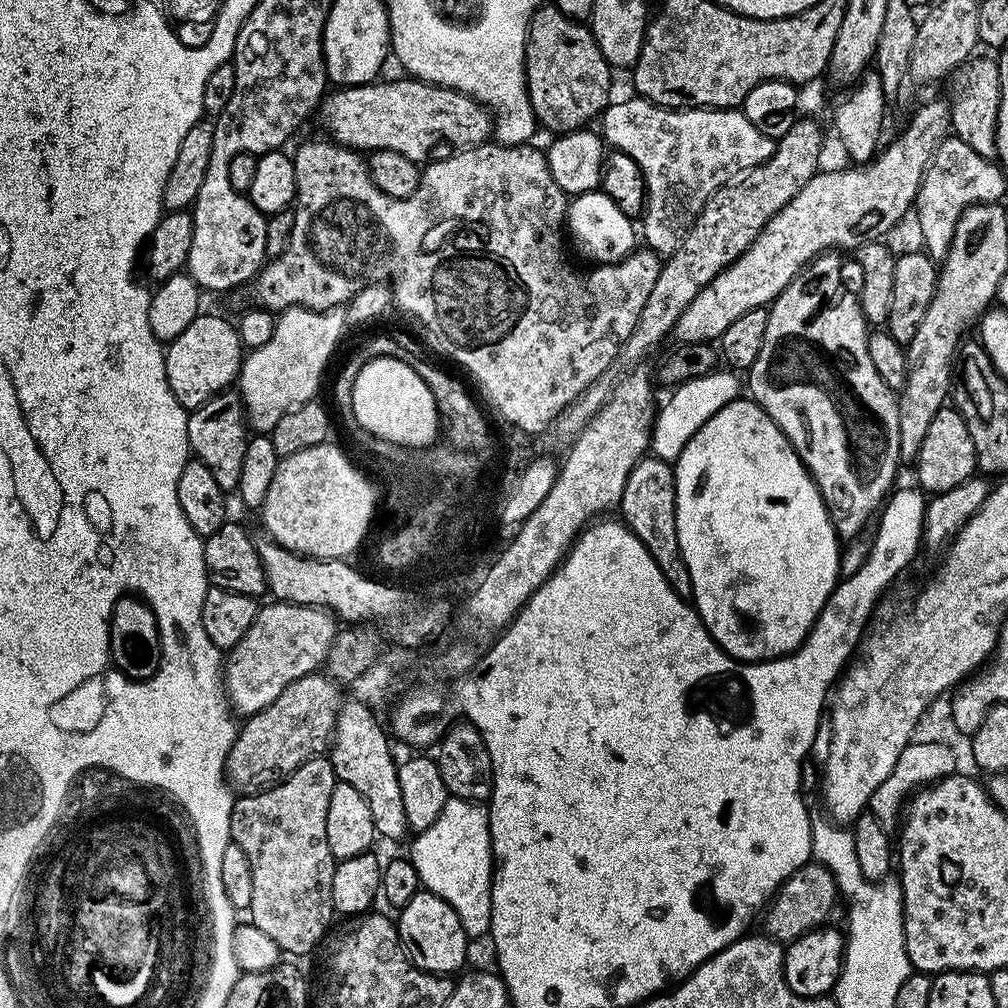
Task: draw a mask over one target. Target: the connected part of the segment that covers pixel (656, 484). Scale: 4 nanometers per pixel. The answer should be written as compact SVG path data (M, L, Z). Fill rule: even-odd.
M646 454L630 470L618 505L619 519L650 550L654 562L658 562L658 570L670 582L670 586L679 596L688 598L692 594L690 570L686 570L686 562L678 546L678 522L676 521L676 473L673 465L667 460Z

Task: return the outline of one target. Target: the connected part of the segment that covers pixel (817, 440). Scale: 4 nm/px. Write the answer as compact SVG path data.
M825 254L816 257L812 263L807 264L802 272L794 277L782 290L780 297L772 301L768 308L768 321L766 322L766 338L762 342L762 350L758 350L758 358L752 367L746 372L746 388L750 391L751 399L760 405L762 410L766 410L768 417L782 430L782 434L794 446L794 450L800 456L801 462L808 467L812 473L812 481L818 486L822 494L824 504L828 507L828 514L836 525L836 535L840 538L849 538L858 534L870 521L880 512L886 497L893 491L896 480L896 464L901 463L900 447L898 446L898 396L895 391L888 388L886 382L879 377L878 370L874 368L874 363L870 360L870 350L868 349L868 339L870 325L864 319L864 312L860 308L860 301L857 293L852 292L844 285L844 276L840 273L840 260L836 254Z

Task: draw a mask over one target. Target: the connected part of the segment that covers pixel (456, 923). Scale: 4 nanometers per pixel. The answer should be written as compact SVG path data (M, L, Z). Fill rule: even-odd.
M427 890L414 894L414 898L410 898L410 902L399 909L395 925L400 934L400 944L416 968L433 972L436 976L448 976L452 972L459 973L465 967L463 964L468 956L470 937L466 934L458 914L454 914L454 906L438 898L438 894Z

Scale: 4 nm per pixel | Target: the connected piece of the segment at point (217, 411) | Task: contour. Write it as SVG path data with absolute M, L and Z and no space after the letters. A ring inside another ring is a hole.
M225 390L210 397L205 404L199 404L188 412L188 446L191 455L210 470L210 474L222 486L225 494L236 492L238 477L242 475L242 458L246 455L246 446L250 439L250 425L246 419L246 405L241 400L239 391Z

